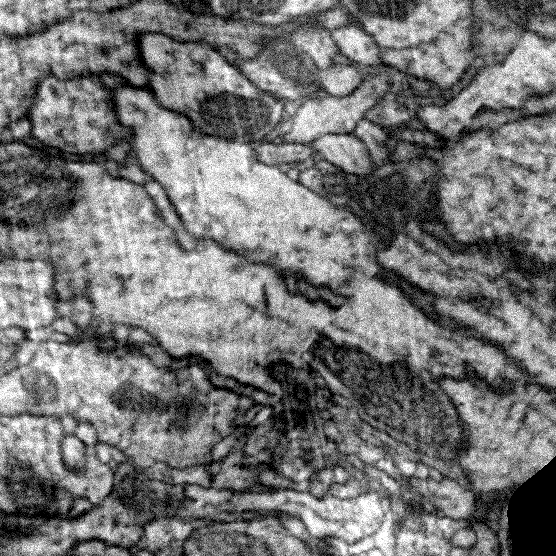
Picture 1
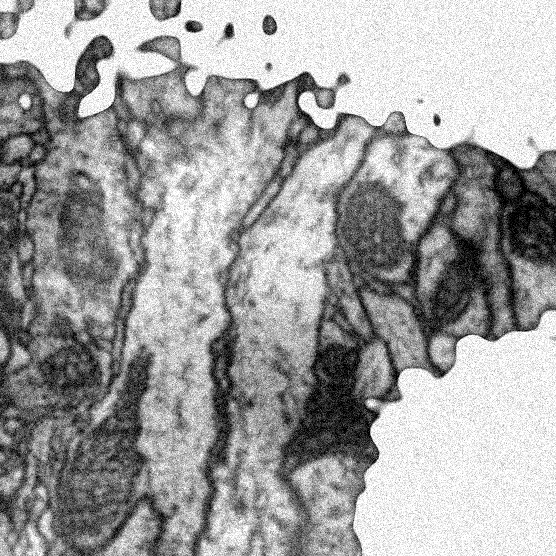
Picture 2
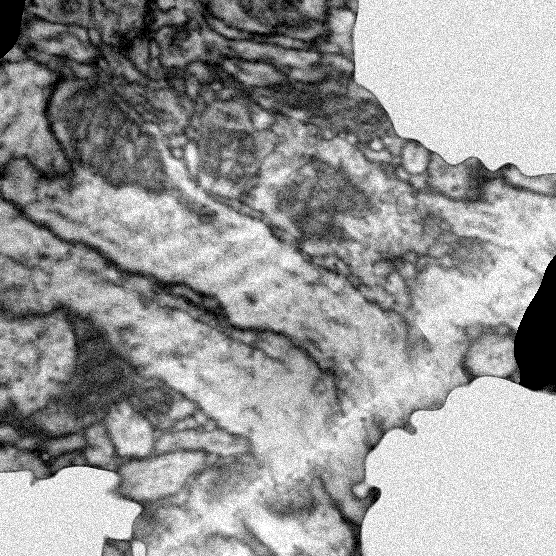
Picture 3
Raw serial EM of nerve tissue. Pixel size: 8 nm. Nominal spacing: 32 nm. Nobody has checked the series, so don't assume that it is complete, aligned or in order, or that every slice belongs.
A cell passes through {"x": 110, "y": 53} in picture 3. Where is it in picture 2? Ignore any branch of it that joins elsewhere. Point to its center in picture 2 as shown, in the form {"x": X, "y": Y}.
{"x": 20, "y": 507}

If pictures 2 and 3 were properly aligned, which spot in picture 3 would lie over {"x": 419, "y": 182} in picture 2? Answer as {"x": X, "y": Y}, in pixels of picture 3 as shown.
{"x": 299, "y": 547}

